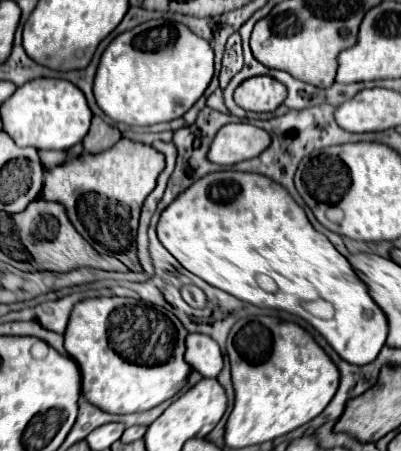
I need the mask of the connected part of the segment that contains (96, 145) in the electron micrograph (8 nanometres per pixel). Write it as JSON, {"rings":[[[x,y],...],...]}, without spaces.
{"rings":[[[94,117],[92,127],[90,127],[88,135],[84,137],[82,145],[84,145],[86,153],[102,153],[108,147],[112,147],[120,137],[122,137],[122,133],[118,133],[116,127],[110,127],[100,117]]]}

